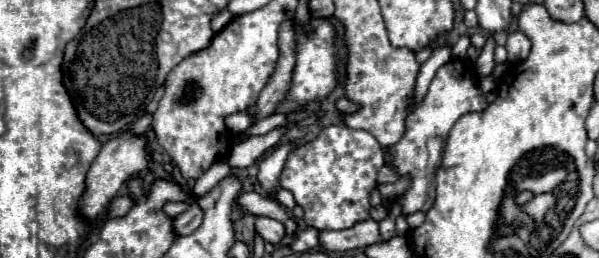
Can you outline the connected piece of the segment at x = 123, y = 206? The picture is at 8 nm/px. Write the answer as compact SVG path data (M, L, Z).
M118 196L110 202L110 216L124 216L134 206L134 200L128 196Z

